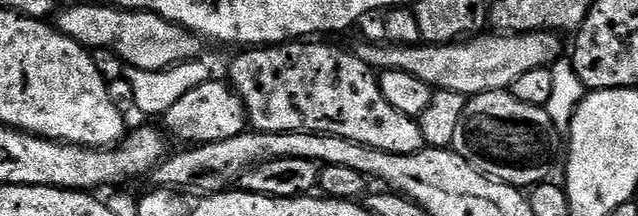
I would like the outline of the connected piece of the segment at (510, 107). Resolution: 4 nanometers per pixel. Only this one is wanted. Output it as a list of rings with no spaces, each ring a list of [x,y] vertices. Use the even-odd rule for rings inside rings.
[[[499,90],[467,99],[452,148],[486,176],[529,190],[551,179],[550,171],[558,160],[558,139],[560,133],[546,108],[527,106],[510,91]]]

